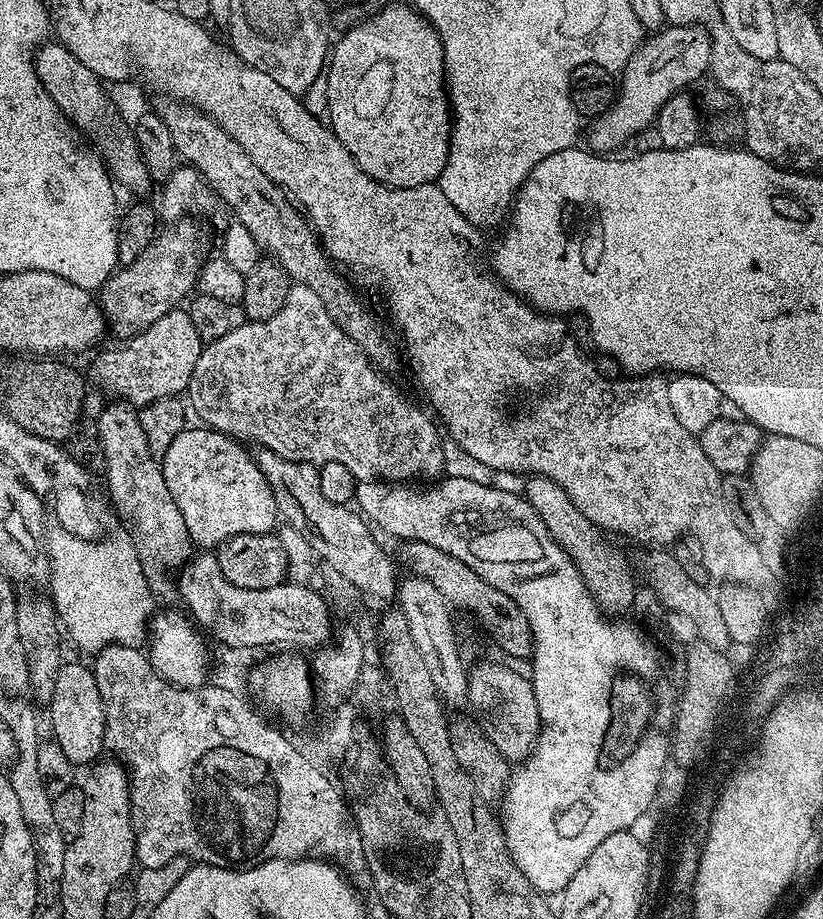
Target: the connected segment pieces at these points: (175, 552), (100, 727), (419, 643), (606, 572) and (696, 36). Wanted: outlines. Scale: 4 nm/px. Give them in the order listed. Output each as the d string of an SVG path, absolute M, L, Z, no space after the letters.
M112 402L112 405L100 416L100 440L98 436L98 448L104 451L104 472L108 475L108 492L112 495L120 512L136 524L135 546L140 554L140 561L144 564L144 573L148 576L148 582L153 589L160 590L168 584L167 572L174 568L180 570L194 556L194 545L190 534L186 530L186 522L182 518L182 510L178 510L178 502L170 495L170 489L166 487L166 478L160 469L160 460L150 450L150 442L146 442L146 434L142 430L140 413L133 405L123 402Z
M61 663L54 694L47 708L48 716L52 719L51 735L56 744L62 746L66 758L70 758L72 764L91 765L101 759L100 752L105 751L106 714L102 706L102 694L98 692L98 682L87 663L85 665Z
M409 575L397 587L396 599L399 611L401 611L410 626L410 634L414 640L414 646L418 647L422 662L426 663L427 672L431 681L441 697L445 700L463 701L468 695L469 682L467 678L468 665L460 656L462 648L460 640L450 616L452 613L448 602L440 594L438 587L428 582L426 578L418 575Z
M529 475L524 494L534 510L538 510L542 522L546 522L546 530L550 530L558 546L562 546L562 550L566 550L566 554L575 562L584 579L584 585L601 609L608 614L624 611L627 613L634 602L638 580L632 573L632 564L628 561L627 554L615 544L617 541L603 528L590 522L590 518L586 518L586 514L582 514L582 510L574 506L570 494L566 494L566 490L558 486L558 482L545 476Z
M668 26L643 41L630 62L622 70L618 80L618 95L608 111L591 121L592 133L588 136L587 147L596 154L612 154L615 148L632 140L643 128L651 129L663 106L676 93L683 93L700 75L709 71L712 62L712 37L700 26Z

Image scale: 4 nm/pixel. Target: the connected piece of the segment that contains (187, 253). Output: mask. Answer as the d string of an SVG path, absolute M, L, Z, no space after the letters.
M191 219L173 223L169 232L161 231L153 244L134 262L117 267L108 281L98 289L98 303L104 310L107 327L117 336L117 341L127 342L140 332L145 332L162 314L181 303L180 299L191 288L195 289L202 267L200 232Z

